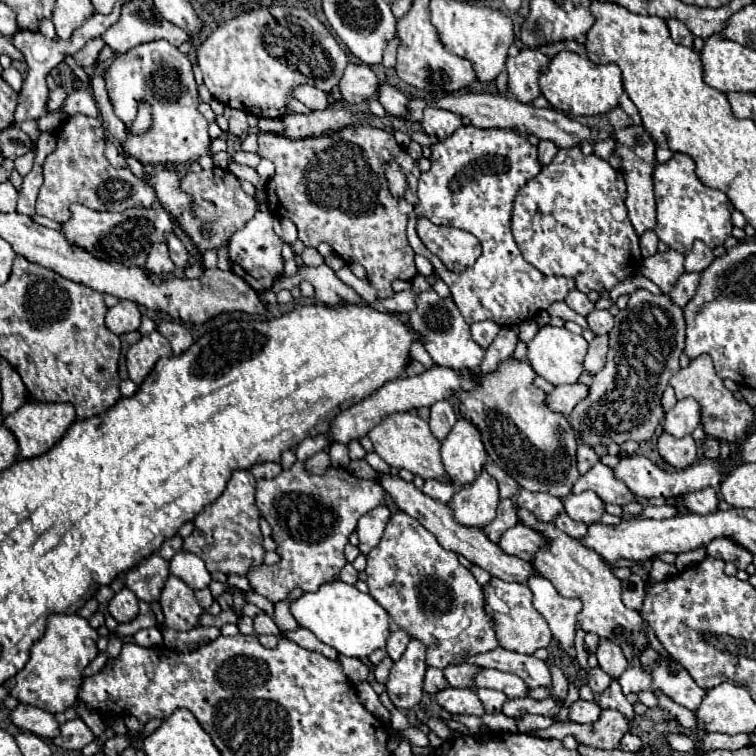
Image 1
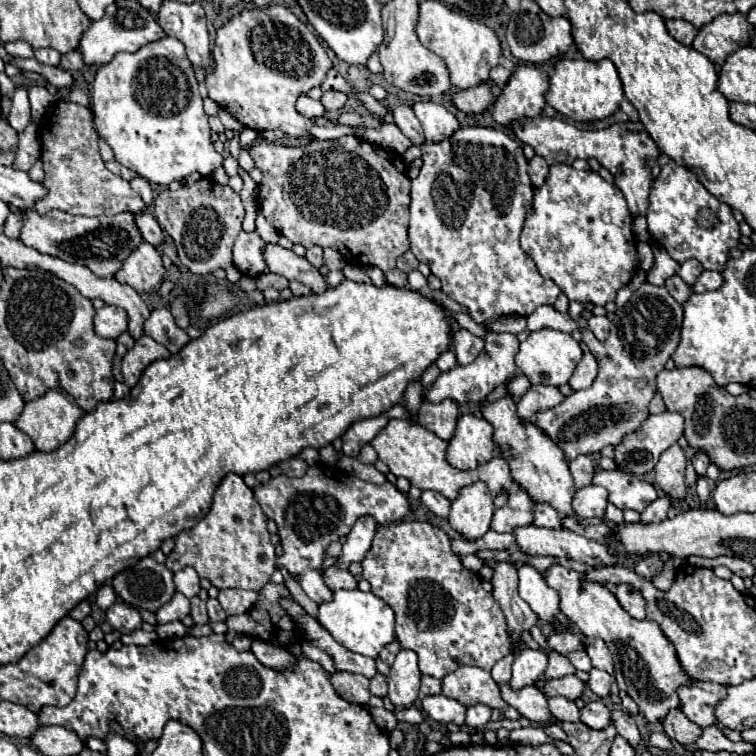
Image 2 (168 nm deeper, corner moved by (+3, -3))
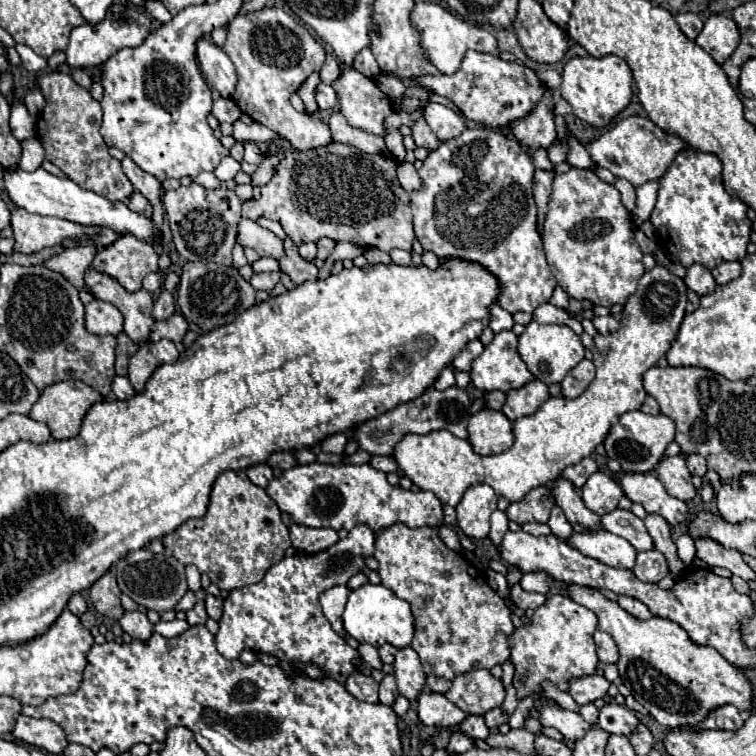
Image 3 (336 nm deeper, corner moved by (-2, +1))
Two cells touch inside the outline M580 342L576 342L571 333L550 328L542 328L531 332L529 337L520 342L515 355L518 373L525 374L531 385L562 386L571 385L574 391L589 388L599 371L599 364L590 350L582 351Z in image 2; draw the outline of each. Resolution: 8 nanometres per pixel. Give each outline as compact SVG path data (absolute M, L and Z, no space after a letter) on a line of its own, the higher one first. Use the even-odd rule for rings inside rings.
M542 328L531 332L524 342L520 342L519 350L515 355L518 373L525 374L531 385L544 384L560 387L568 384L584 353L579 343L574 340L571 333L561 332L561 330Z
M587 350L583 353L568 383L574 391L589 388L597 377L598 371L599 364L595 356Z

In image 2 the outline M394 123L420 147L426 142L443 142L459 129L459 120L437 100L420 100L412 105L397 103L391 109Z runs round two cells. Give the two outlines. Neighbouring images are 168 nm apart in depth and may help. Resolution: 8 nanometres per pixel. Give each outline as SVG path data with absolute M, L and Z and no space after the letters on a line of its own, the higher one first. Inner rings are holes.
M420 100L412 104L423 129L426 142L443 142L459 129L459 120L437 100Z
M397 103L391 112L395 119L394 123L413 142L413 145L420 147L421 144L424 144L423 129L417 116L413 113L412 105Z

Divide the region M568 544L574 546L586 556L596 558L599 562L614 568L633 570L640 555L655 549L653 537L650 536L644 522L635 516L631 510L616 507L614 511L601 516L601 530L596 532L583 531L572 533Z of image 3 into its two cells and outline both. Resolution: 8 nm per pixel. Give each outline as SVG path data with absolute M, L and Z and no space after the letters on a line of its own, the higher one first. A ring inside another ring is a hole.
M616 507L614 511L604 514L601 516L601 529L625 538L640 555L655 549L653 537L648 533L644 522L631 510Z
M603 529L572 533L568 544L580 550L582 554L614 568L633 570L640 556L628 540Z

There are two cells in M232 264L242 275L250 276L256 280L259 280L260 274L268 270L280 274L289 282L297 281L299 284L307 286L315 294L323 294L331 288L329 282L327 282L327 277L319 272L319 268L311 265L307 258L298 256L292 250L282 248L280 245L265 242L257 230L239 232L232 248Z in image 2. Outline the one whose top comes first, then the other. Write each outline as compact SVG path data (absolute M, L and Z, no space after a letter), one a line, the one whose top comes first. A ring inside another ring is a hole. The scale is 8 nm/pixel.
M257 230L239 232L232 248L232 264L242 275L259 280L259 275L268 269L265 263L265 247L267 242Z
M267 243L265 247L265 263L268 271L280 274L287 281L297 281L303 286L307 286L312 293L323 294L331 288L327 277L319 272L319 268L311 265L307 258L298 256L282 248L280 245Z

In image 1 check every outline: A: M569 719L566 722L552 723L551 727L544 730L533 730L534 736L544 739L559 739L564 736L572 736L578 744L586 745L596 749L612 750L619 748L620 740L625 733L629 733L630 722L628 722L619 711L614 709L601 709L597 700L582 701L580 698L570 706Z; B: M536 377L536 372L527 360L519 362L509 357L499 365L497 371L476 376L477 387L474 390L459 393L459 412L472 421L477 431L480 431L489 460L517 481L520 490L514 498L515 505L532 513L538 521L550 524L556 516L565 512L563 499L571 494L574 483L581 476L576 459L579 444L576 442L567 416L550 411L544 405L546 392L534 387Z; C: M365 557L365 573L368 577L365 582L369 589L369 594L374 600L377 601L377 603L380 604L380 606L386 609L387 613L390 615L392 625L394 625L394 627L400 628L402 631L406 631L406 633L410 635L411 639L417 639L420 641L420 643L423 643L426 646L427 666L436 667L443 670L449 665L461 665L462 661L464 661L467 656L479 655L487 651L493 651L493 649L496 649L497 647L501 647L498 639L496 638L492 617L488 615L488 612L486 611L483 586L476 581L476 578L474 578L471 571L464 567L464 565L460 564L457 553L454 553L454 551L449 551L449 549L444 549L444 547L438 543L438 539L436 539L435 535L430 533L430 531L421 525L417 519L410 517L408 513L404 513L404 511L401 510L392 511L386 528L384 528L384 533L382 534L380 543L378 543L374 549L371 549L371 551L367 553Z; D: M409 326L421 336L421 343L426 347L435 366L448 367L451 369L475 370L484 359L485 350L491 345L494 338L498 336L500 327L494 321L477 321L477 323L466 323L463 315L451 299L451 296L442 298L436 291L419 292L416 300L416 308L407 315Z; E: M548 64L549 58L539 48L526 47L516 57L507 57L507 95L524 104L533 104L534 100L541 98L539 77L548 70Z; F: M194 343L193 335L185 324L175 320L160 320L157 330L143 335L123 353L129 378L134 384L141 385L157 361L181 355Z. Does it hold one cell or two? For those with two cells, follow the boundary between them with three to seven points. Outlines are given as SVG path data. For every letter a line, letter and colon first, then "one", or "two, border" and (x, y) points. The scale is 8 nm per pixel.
A: two, border (602, 710), (599, 716), (590, 723), (570, 720)
B: two, border (520, 489), (523, 487), (532, 491), (550, 492), (562, 500)
C: one
D: two, border (470, 324), (470, 337), (485, 349)
E: one
F: two, border (156, 330), (167, 341), (173, 355)

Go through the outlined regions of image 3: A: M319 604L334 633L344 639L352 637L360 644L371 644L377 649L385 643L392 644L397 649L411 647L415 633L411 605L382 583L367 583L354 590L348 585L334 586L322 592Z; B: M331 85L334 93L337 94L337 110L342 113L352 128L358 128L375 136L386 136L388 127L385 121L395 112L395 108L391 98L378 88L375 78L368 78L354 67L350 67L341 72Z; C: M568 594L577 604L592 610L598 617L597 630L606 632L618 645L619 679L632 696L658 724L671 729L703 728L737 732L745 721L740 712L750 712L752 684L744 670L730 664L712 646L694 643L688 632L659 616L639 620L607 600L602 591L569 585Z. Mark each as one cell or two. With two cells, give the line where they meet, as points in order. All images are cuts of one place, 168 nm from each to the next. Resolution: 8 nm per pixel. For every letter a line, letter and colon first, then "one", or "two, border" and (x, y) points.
A: two, border (351, 590), (341, 613), (343, 627), (349, 636)
B: one
C: two, border (739, 712), (732, 704), (717, 707), (701, 722), (702, 727)

